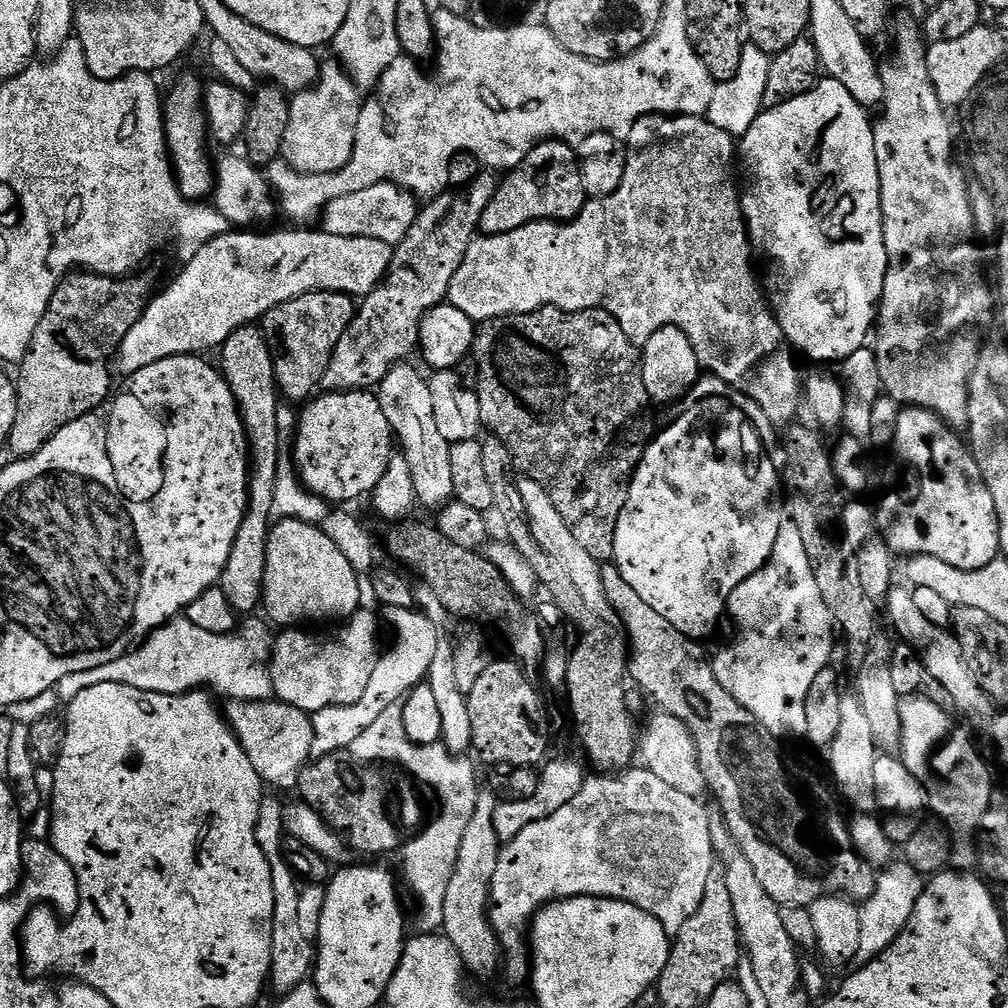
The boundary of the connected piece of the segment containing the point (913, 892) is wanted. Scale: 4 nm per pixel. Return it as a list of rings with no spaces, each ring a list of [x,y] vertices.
[[[905,862],[889,863],[877,875],[874,894],[870,894],[870,898],[859,905],[862,934],[858,938],[858,952],[855,959],[857,965],[870,963],[904,933],[904,927],[914,914],[914,906],[922,894],[925,883],[925,877],[914,866]]]

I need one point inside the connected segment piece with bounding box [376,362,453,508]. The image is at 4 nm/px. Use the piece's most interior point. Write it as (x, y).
(404, 396)

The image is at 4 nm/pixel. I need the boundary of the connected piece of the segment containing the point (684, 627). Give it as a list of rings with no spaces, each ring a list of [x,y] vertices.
[[[712,396],[709,400],[700,400],[693,408],[688,408],[665,432],[657,431],[654,439],[649,443],[644,457],[632,476],[632,484],[628,488],[626,506],[622,506],[622,514],[618,518],[618,526],[614,530],[614,554],[612,560],[622,578],[646,602],[647,606],[654,608],[654,614],[662,614],[674,630],[686,634],[691,640],[700,642],[720,624],[720,619],[726,616],[726,596],[720,593],[720,584],[735,586],[750,578],[770,558],[774,550],[774,542],[778,542],[778,526],[782,519],[782,512],[776,509],[776,495],[781,495],[781,473],[770,462],[764,452],[762,442],[754,430],[754,426],[742,414],[742,410],[734,407],[731,399]]]

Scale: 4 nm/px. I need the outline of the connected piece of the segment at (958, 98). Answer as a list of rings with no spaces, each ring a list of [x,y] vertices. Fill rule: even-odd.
[[[979,26],[962,38],[929,43],[927,50],[928,70],[930,82],[934,82],[934,94],[938,94],[945,109],[956,110],[964,105],[966,98],[970,98],[974,86],[978,86],[978,82],[982,82],[982,78],[990,75],[999,65],[996,63],[1004,56],[1004,40],[994,29]]]

